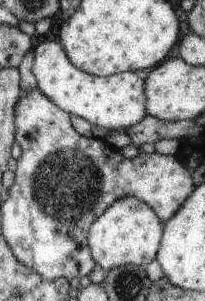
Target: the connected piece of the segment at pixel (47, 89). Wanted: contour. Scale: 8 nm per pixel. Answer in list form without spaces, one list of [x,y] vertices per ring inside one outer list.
[[[44,38],[35,40],[33,52],[32,71],[37,88],[59,108],[107,130],[128,129],[146,118],[146,88],[143,88],[143,80],[137,76],[137,71],[125,71],[108,77],[93,76],[75,68],[61,42],[49,42]]]

